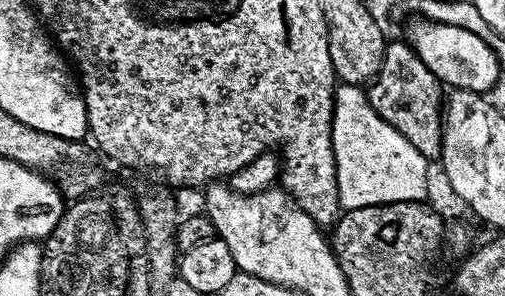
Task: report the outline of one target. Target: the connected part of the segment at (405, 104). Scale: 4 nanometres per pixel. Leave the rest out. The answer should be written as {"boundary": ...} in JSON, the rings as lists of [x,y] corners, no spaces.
{"boundary":[[[389,41],[385,45],[380,70],[367,87],[366,93],[374,112],[378,112],[378,116],[382,116],[386,124],[402,132],[402,136],[406,136],[406,140],[410,140],[410,144],[414,144],[414,148],[418,148],[424,158],[436,160],[441,157],[444,120],[442,111],[445,107],[446,90],[436,79],[434,72],[430,72],[426,64],[422,64],[422,60],[407,41]]]}

